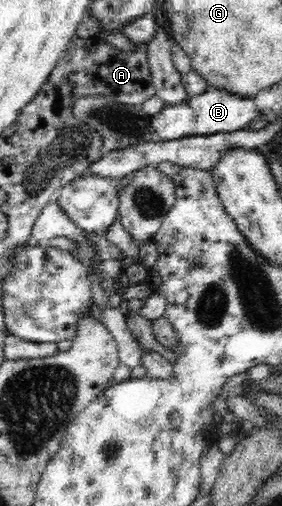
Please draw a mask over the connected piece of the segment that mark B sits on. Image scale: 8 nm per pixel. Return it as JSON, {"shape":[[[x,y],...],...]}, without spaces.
{"shape":[[[209,86],[206,93],[190,96],[184,103],[166,105],[156,115],[152,115],[150,121],[152,122],[152,129],[160,138],[164,141],[170,141],[193,135],[232,133],[233,131],[247,129],[247,125],[260,117],[254,99],[232,95],[225,90]]]}

